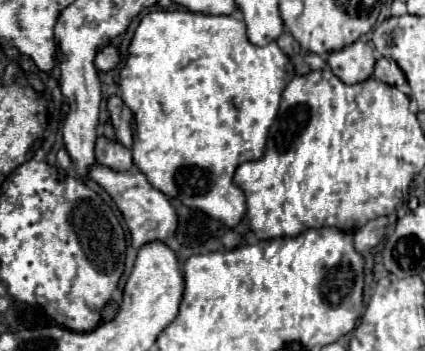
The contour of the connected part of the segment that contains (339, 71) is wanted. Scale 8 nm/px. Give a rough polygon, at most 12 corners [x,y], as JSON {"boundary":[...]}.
{"boundary":[[366,43],[330,53],[328,65],[346,85],[370,79],[376,57]]}

